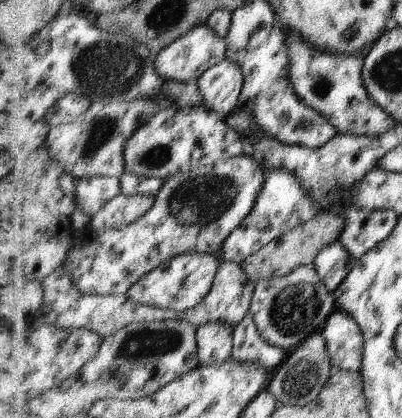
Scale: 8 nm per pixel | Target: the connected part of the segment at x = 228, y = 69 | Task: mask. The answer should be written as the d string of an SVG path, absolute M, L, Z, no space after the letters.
M231 59L221 62L203 74L198 80L209 110L228 117L238 110L239 98L245 86L242 65Z

